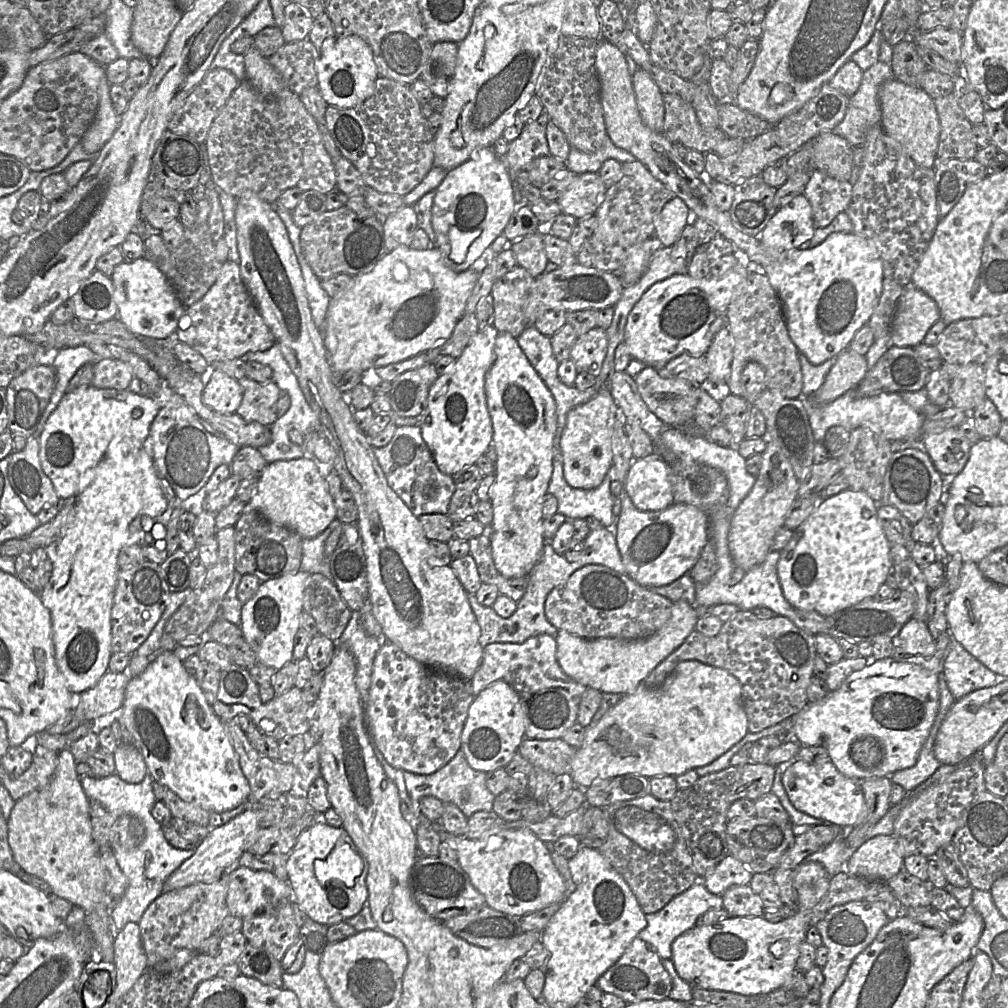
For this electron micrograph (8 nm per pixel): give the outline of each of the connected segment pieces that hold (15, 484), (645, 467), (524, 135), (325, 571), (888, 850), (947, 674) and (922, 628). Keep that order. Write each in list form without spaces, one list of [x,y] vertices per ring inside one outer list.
[[[34,436],[27,437],[25,448],[19,452],[12,452],[8,457],[8,480],[15,493],[22,499],[27,509],[34,515],[45,506],[59,506],[61,500],[57,495],[53,483],[44,473],[39,458],[39,442]]]
[[[657,453],[634,460],[624,491],[640,511],[659,511],[674,503],[671,470]]]
[[[543,113],[535,121],[525,124],[519,137],[509,143],[508,151],[502,158],[512,181],[513,196],[517,205],[528,203],[517,186],[515,174],[526,169],[535,159],[550,155],[546,138],[549,120],[549,116]]]
[[[335,520],[320,535],[314,538],[305,538],[302,540],[303,557],[300,570],[310,574],[322,574],[332,579],[330,571],[330,558],[324,553],[324,545],[326,539],[330,536],[336,526],[341,522]]]
[[[877,835],[853,853],[845,873],[868,880],[887,881],[903,869],[903,859],[893,836]]]
[[[956,640],[949,642],[942,675],[955,700],[997,684],[996,674],[969,654]]]
[[[912,617],[892,638],[894,646],[911,656],[932,656],[936,651],[936,641],[931,636],[925,622]]]

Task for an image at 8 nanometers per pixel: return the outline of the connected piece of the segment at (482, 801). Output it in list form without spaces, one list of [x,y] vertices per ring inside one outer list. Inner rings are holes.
[[[461,749],[444,767],[432,774],[419,775],[403,771],[403,776],[412,802],[419,802],[425,796],[433,796],[444,804],[452,803],[456,805],[467,818],[470,818],[475,812],[489,812],[493,809],[493,802],[496,796],[486,786],[486,773],[471,768]],[[463,789],[469,791],[469,799],[467,801],[461,799]]]

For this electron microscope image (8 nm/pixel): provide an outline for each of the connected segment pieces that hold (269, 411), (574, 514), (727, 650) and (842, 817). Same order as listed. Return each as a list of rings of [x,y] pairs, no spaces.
[[[249,377],[237,380],[243,389],[243,399],[236,414],[247,421],[256,421],[270,426],[279,417],[277,401],[282,393],[272,380],[267,383],[256,382]]]
[[[555,447],[553,472],[547,493],[558,500],[558,513],[568,520],[594,518],[615,534],[621,501],[611,493],[611,476],[608,470],[602,483],[589,490],[576,489],[568,485],[563,476],[562,456]]]
[[[739,610],[723,623],[715,636],[692,631],[677,649],[653,669],[643,684],[649,688],[660,686],[679,663],[687,660],[726,669],[741,683],[748,731],[759,732],[796,715],[807,705],[807,688],[814,674],[817,654],[815,635],[798,628],[784,616],[763,619],[751,611]]]
[[[793,759],[783,767],[781,781],[791,804],[812,817],[846,827],[859,823],[865,816],[860,782],[844,776],[832,761],[808,763]]]

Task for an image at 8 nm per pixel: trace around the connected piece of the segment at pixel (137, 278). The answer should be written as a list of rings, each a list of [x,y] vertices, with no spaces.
[[[139,258],[115,267],[111,280],[118,307],[117,318],[133,334],[154,339],[167,339],[179,327],[186,307],[182,305],[165,274],[151,261]]]

